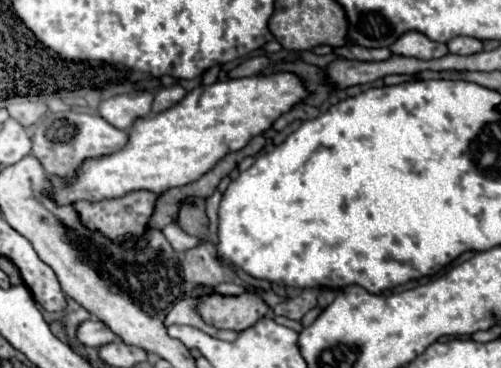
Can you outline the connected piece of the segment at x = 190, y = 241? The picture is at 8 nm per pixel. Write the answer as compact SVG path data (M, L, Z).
M176 223L166 225L166 227L162 229L162 233L164 233L164 237L168 239L168 243L172 245L174 251L194 249L194 247L198 247L198 245L204 243L204 239L200 239L200 237L190 237L190 235L186 235L186 233L176 225Z

